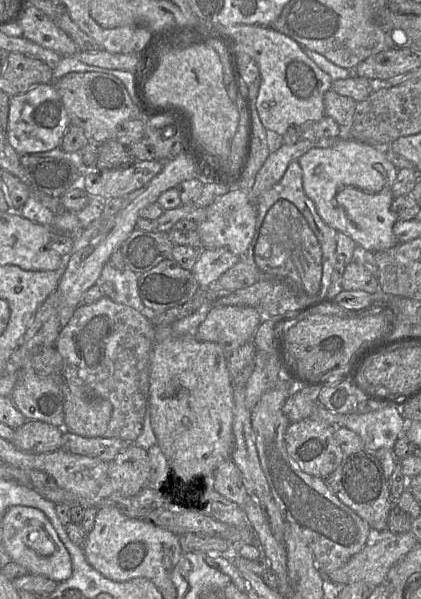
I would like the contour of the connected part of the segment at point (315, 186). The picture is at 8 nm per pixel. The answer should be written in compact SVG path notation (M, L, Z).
M338 138L330 147L310 149L297 161L303 172L304 192L314 202L318 215L328 226L348 235L357 245L371 252L387 250L398 244L393 233L397 217L391 211L394 199L392 186L398 169L386 159L382 147L352 138Z

